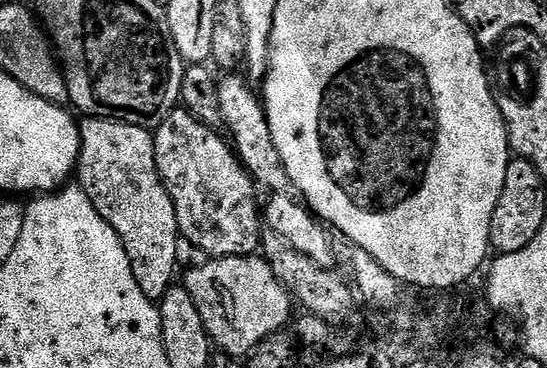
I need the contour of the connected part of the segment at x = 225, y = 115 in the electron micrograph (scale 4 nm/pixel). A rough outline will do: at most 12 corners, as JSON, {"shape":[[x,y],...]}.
{"shape":[[247,76],[217,85],[220,122],[257,186],[294,197]]}

